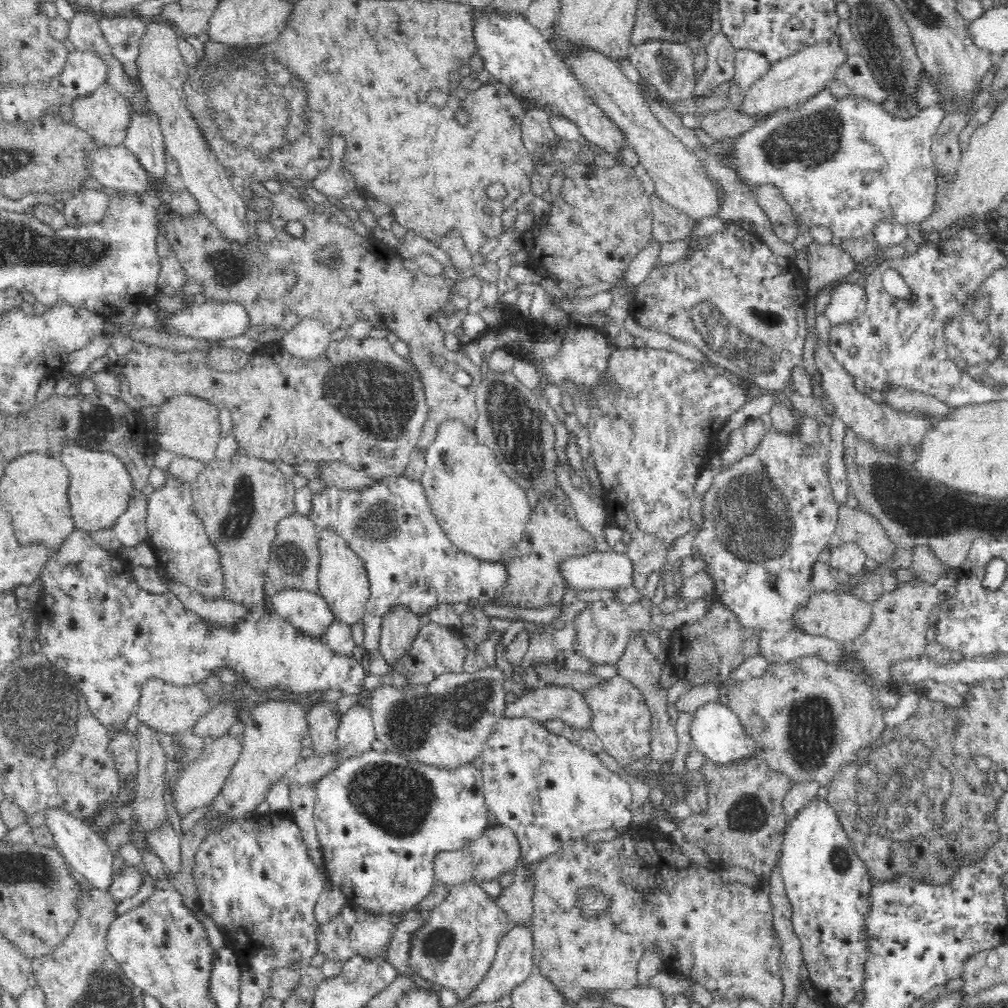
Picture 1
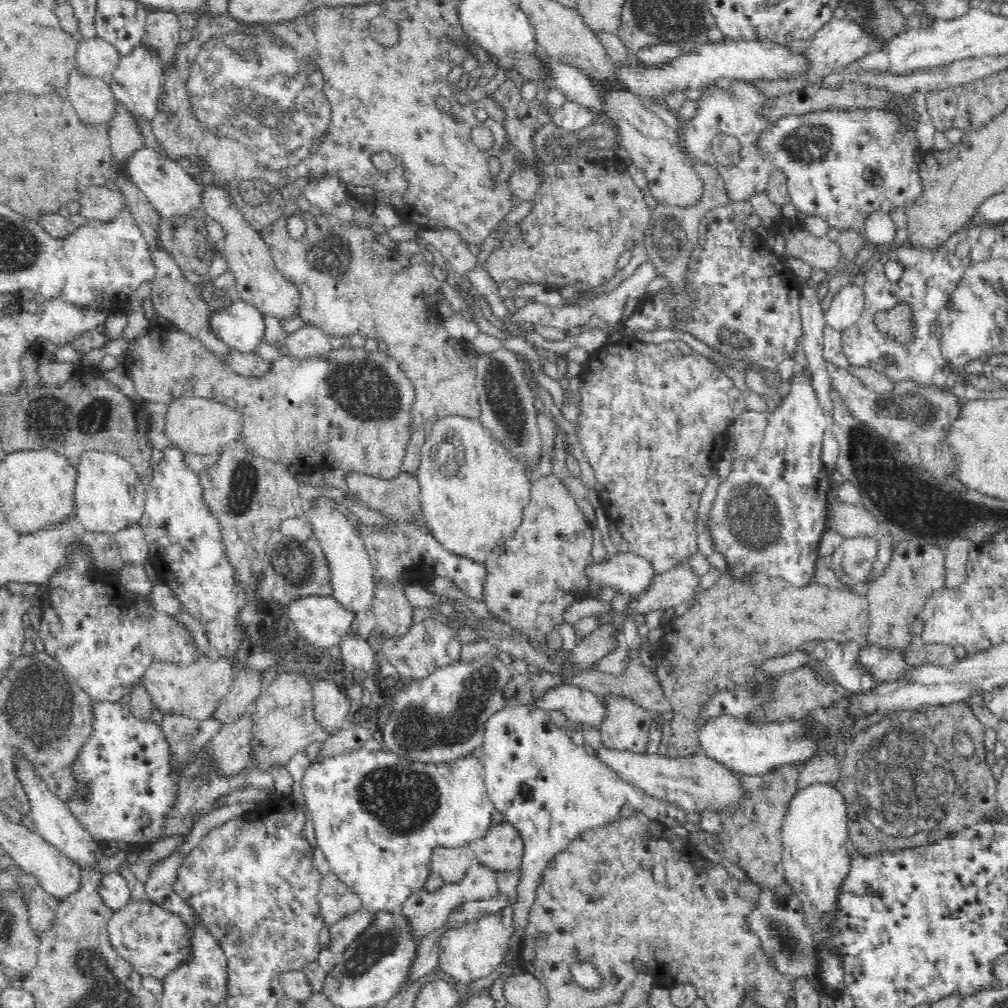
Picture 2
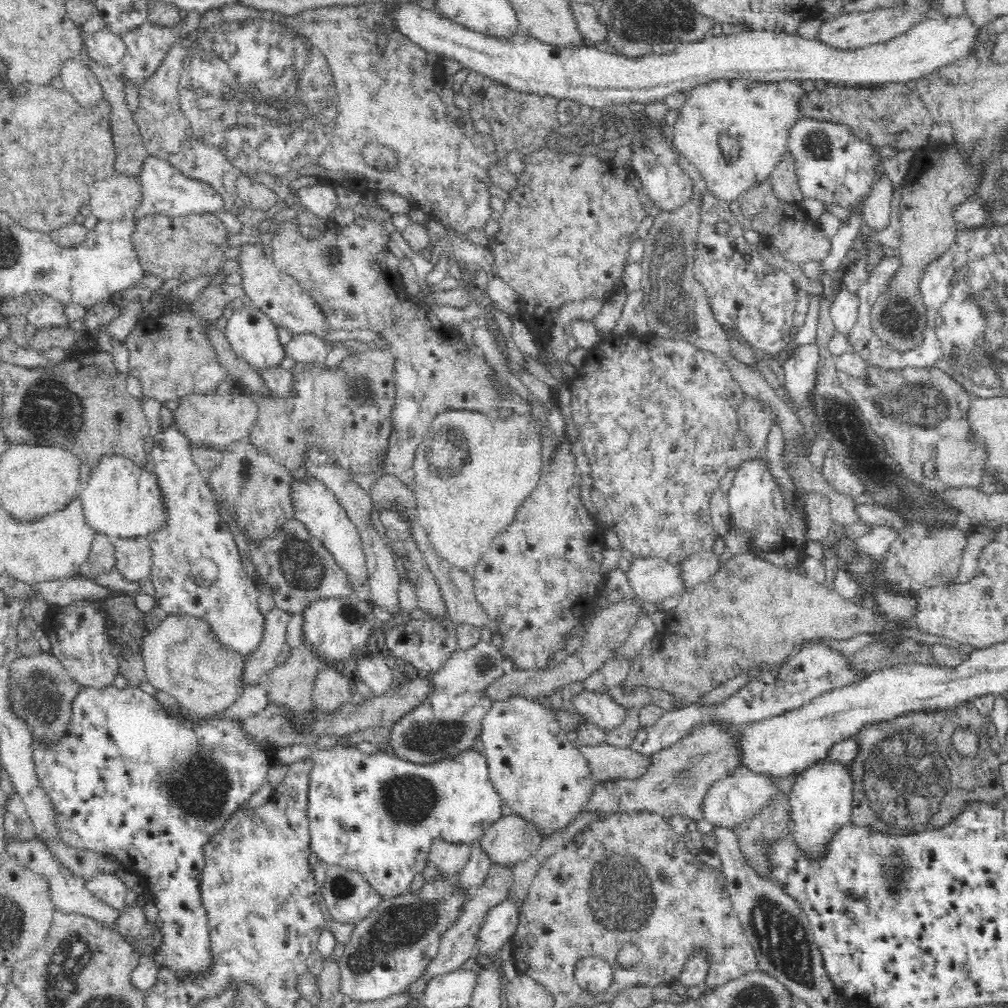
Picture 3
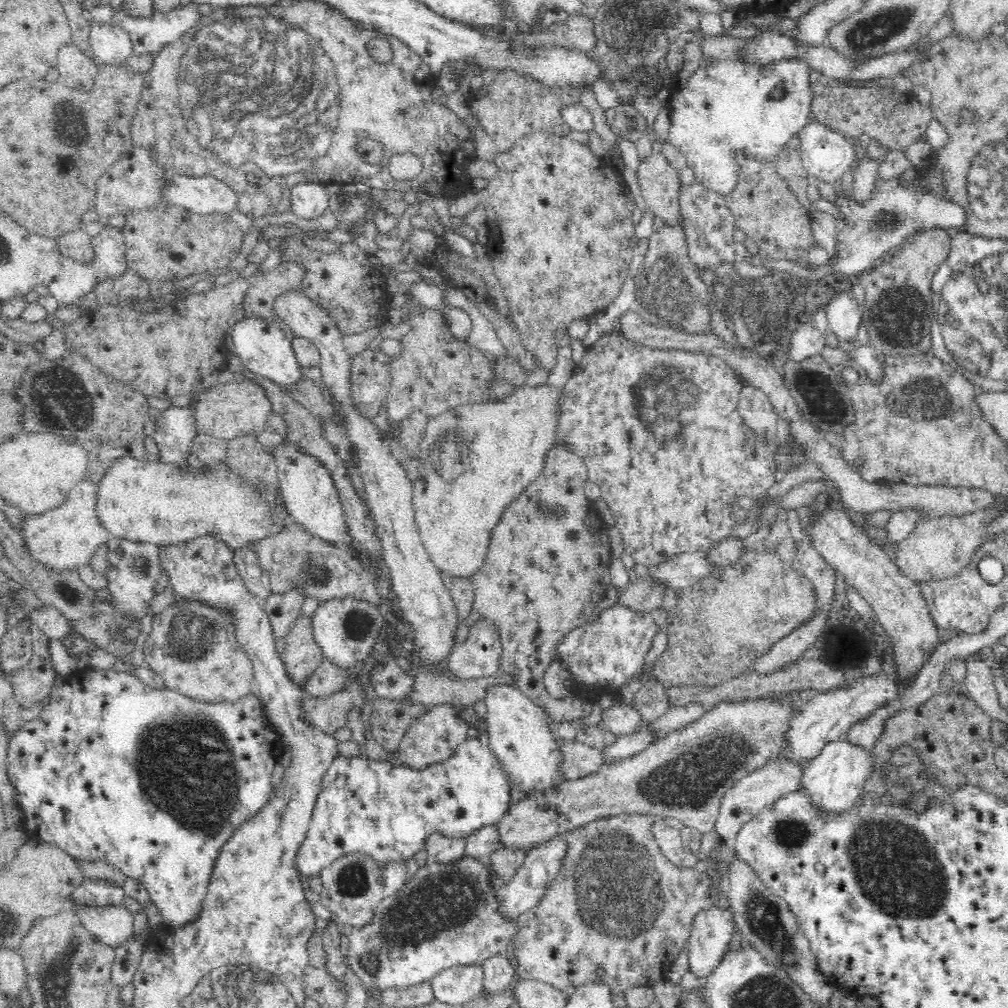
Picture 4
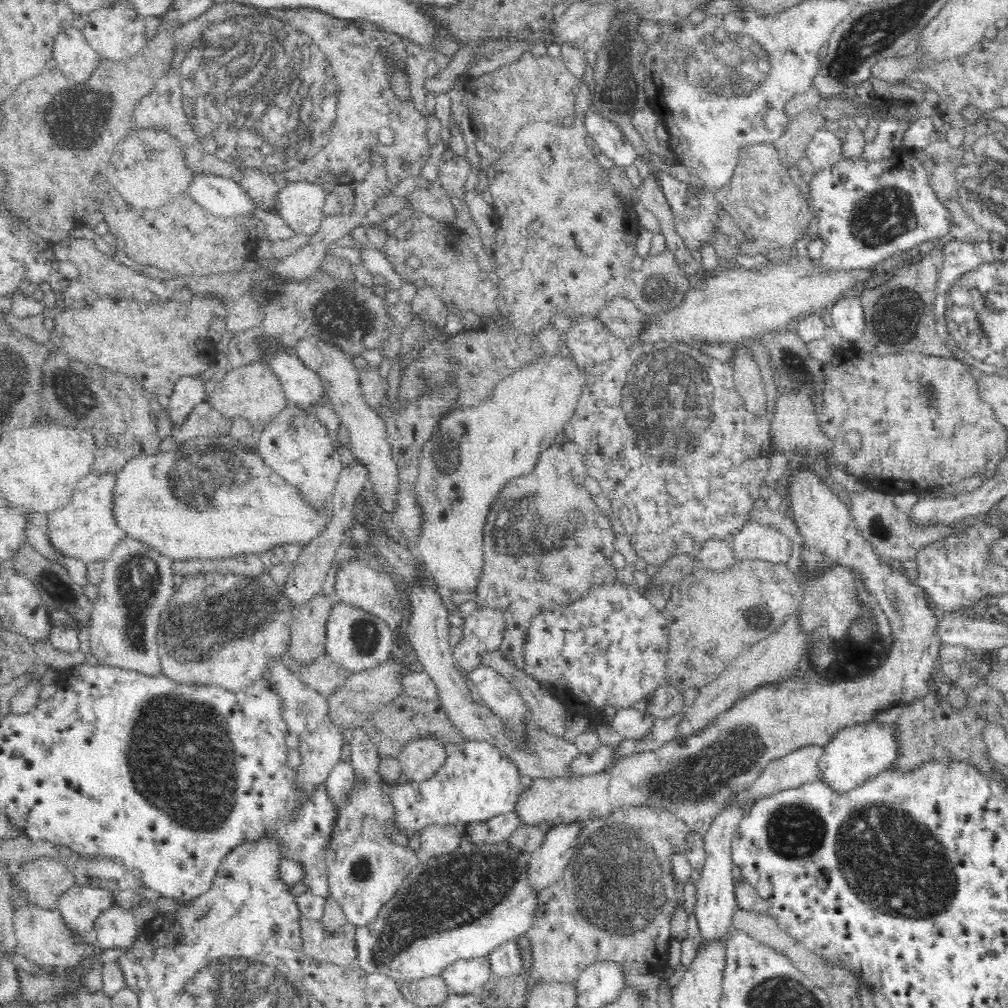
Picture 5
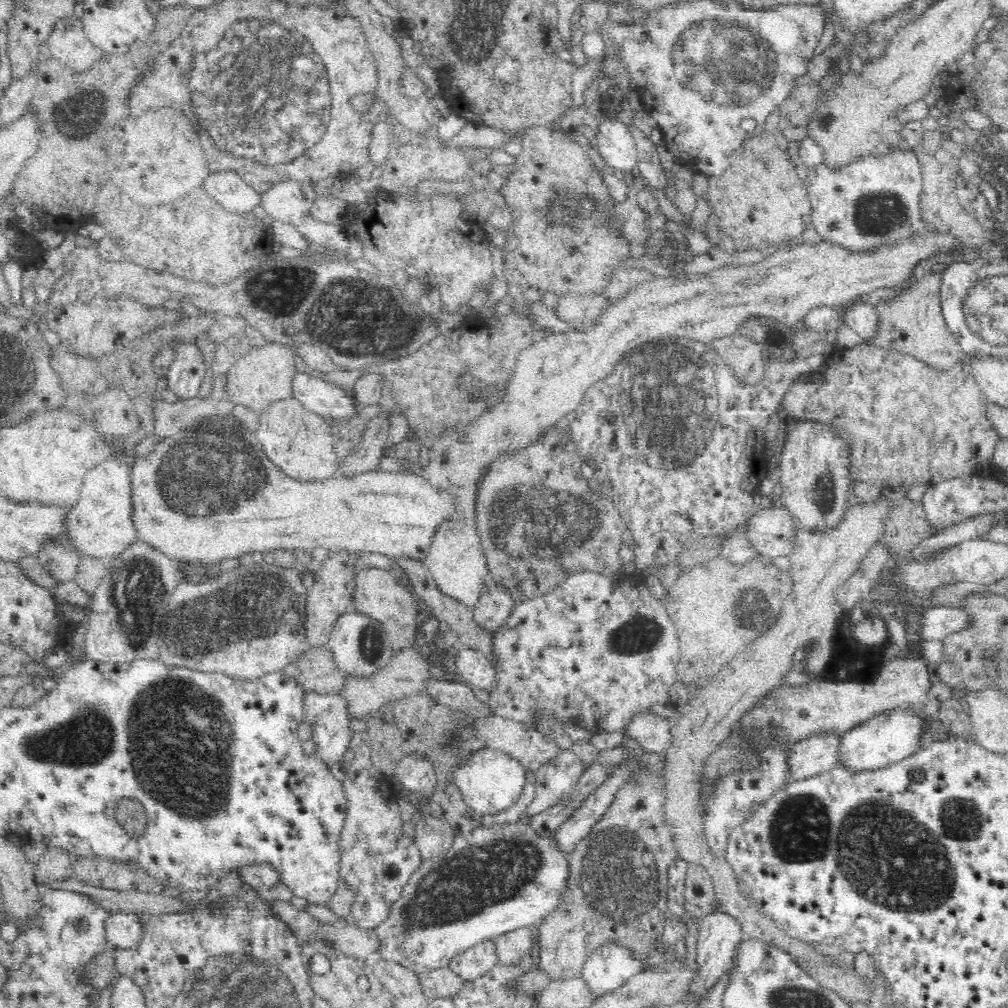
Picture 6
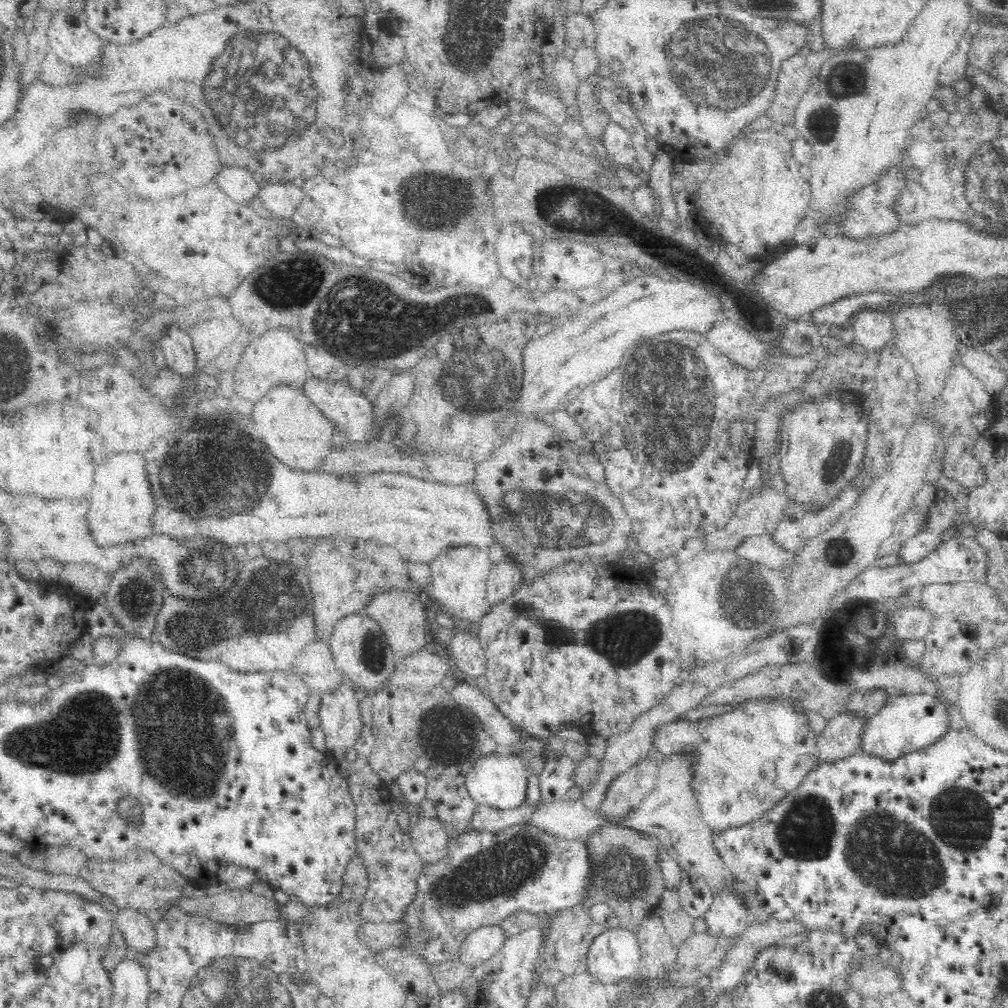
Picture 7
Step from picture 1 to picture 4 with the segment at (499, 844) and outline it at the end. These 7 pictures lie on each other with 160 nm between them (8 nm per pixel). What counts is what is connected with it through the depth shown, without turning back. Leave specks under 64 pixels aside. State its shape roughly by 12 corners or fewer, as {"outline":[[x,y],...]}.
{"outline":[[722,702],[497,823],[529,851],[626,812],[715,830],[802,702]]}

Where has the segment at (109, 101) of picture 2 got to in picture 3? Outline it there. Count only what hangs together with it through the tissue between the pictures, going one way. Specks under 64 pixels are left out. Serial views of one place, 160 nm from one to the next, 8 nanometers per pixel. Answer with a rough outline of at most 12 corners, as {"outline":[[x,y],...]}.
{"outline":[[79,58],[66,59],[59,77],[81,106],[104,98],[94,71]]}

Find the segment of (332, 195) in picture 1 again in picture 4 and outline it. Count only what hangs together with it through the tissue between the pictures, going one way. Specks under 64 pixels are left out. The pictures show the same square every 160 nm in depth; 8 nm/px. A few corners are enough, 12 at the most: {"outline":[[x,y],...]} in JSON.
{"outline":[[301,182],[289,191],[289,209],[316,220],[329,207],[325,186]]}

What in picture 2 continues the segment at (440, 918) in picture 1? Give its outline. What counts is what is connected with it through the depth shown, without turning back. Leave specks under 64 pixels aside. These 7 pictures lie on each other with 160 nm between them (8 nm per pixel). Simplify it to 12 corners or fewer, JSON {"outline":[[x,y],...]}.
{"outline":[[514,907],[448,930],[437,968],[464,984],[509,954]]}

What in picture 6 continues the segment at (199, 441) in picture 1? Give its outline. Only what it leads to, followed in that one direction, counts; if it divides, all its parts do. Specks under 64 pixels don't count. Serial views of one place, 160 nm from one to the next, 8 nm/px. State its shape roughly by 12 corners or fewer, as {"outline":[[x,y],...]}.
{"outline":[[290,344],[248,350],[228,374],[227,398],[261,409],[293,396]]}

